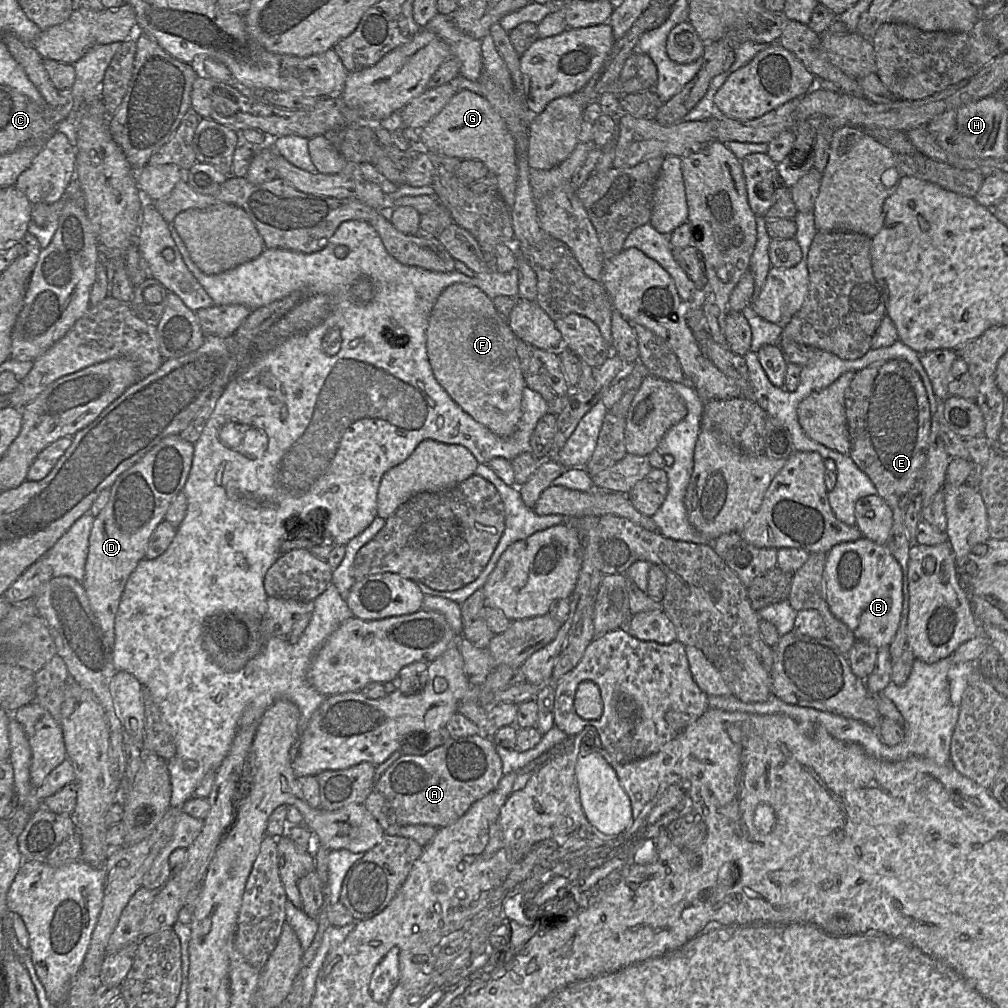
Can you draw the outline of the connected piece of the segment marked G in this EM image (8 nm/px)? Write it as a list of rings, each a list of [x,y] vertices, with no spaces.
[[[470,90],[458,91],[439,114],[419,130],[419,138],[420,146],[428,153],[482,161],[489,174],[497,179],[497,192],[512,208],[517,180],[516,140],[484,96]]]

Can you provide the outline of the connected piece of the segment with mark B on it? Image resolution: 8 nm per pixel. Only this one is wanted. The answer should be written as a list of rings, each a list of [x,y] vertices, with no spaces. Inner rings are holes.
[[[863,536],[856,541],[839,543],[828,552],[823,573],[825,597],[833,615],[849,627],[856,640],[880,649],[892,642],[899,627],[903,604],[902,578],[902,567],[886,545]]]

